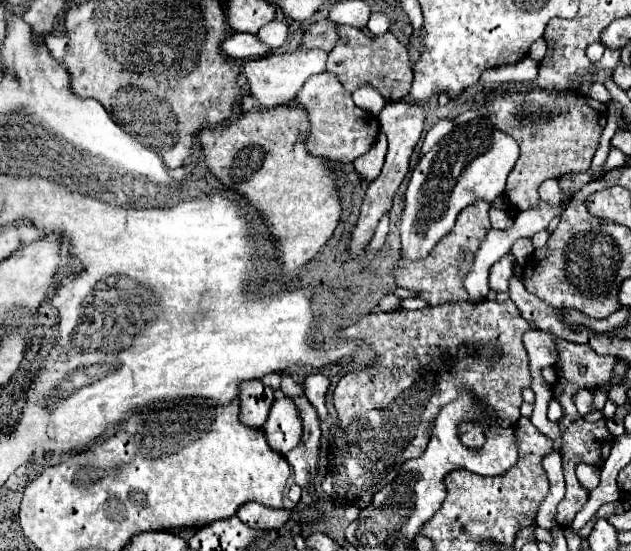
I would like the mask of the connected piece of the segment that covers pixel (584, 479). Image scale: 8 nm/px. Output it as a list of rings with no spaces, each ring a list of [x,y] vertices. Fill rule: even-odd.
[[[579,464],[577,466],[577,478],[587,490],[593,490],[599,484],[599,468],[593,468],[593,466],[587,466],[587,464]]]

